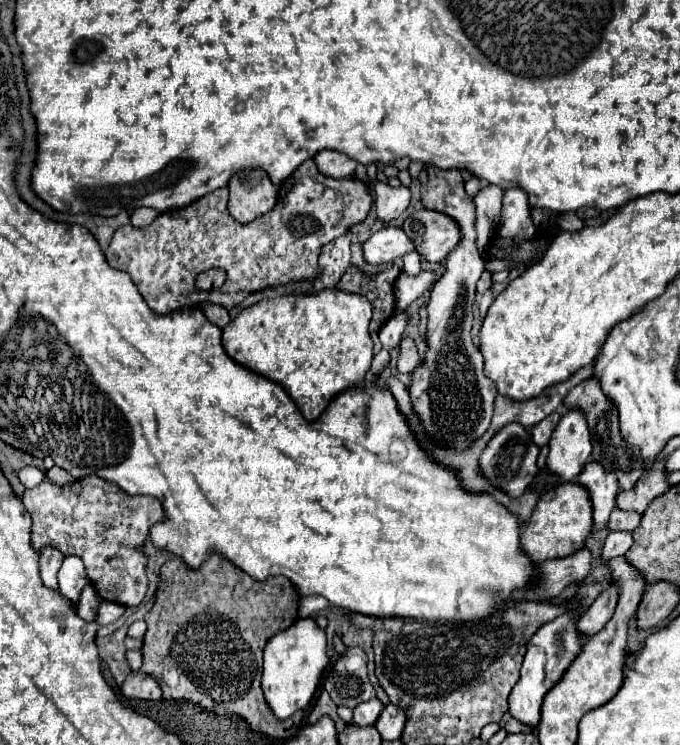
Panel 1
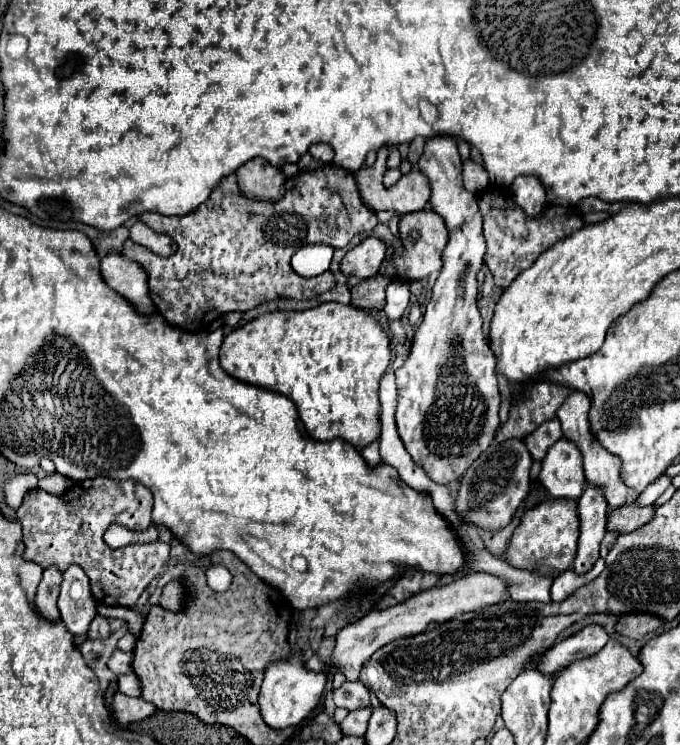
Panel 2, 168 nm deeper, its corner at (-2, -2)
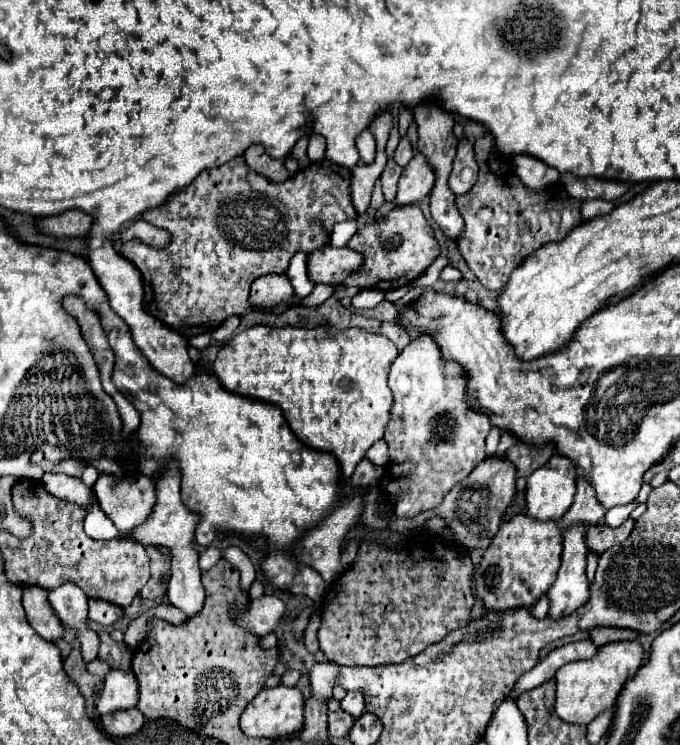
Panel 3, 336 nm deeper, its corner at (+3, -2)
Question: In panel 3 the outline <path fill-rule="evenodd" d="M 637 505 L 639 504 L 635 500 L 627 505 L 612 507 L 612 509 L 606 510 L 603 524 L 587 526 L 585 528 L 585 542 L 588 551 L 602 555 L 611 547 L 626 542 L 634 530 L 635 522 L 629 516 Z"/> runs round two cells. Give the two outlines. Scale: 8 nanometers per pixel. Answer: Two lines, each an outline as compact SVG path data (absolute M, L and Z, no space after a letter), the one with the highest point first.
M637 501L628 503L627 505L612 507L612 509L606 510L606 516L604 516L603 525L607 527L620 527L624 522L629 519L630 513L633 512L635 507L639 505Z
M627 519L620 527L607 527L607 525L591 525L585 528L586 548L591 553L602 555L611 547L618 546L629 539L629 535L634 530L635 520Z

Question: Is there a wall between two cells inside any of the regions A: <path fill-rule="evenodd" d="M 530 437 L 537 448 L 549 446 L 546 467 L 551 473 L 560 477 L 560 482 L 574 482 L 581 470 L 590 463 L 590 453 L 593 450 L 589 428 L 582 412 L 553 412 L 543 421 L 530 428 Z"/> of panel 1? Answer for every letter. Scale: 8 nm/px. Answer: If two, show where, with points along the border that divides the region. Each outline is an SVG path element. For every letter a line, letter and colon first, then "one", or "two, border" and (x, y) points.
A: two, border (562, 413), (551, 433), (548, 445)

